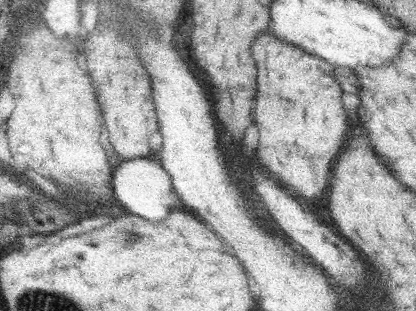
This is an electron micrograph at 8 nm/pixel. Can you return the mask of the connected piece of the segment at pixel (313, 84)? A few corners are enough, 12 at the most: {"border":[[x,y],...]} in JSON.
{"border":[[258,34],[256,156],[310,205],[352,122],[334,65]]}

